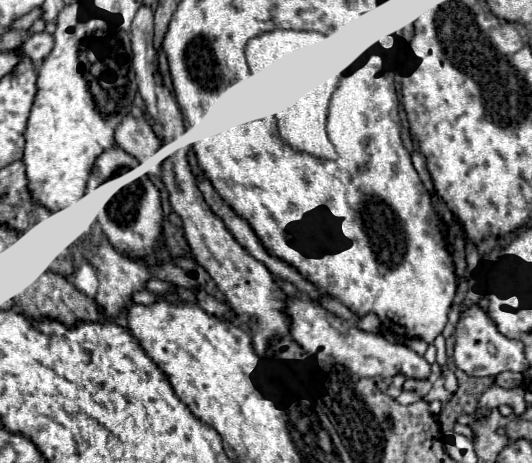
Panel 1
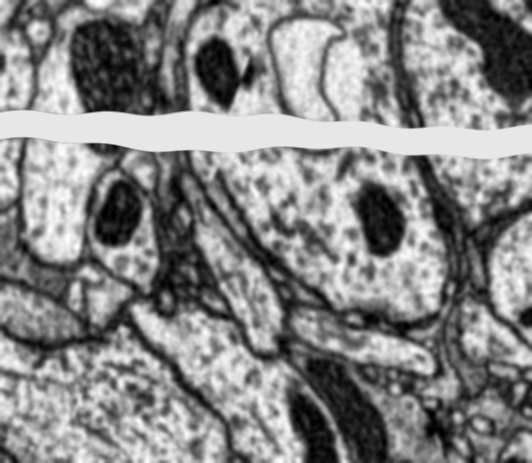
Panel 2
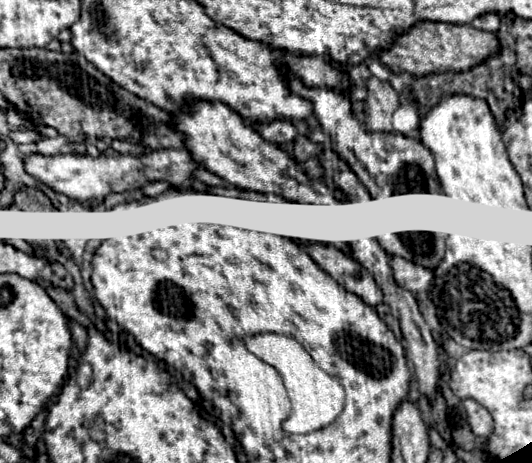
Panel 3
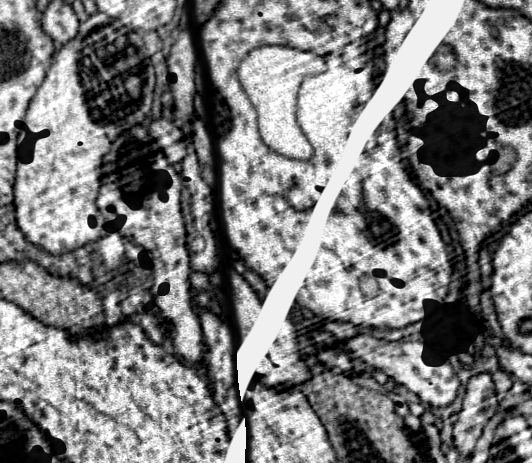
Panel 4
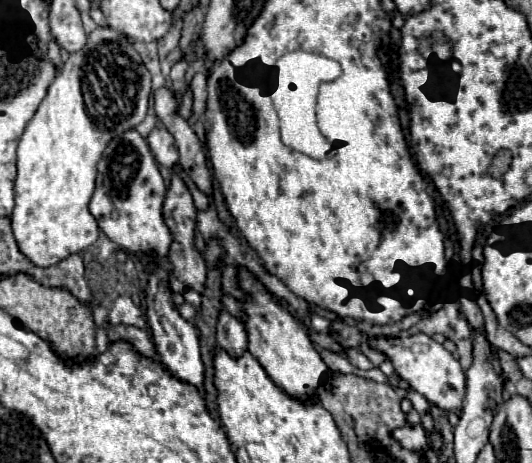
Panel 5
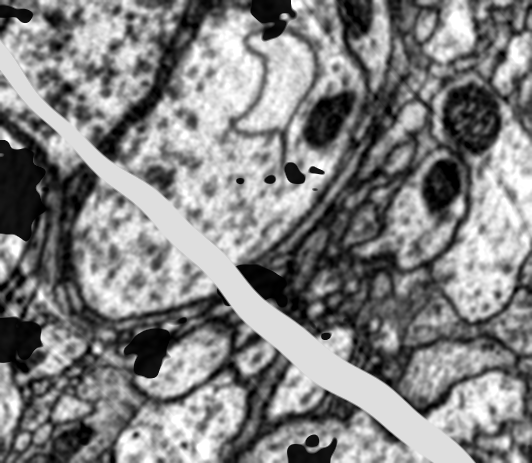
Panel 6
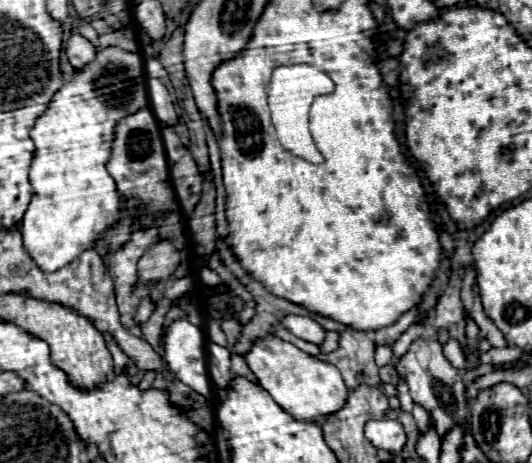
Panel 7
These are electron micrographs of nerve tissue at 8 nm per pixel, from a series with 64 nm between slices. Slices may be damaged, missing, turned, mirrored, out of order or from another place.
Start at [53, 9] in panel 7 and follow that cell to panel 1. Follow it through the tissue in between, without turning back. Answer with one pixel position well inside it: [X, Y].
[41, 45]

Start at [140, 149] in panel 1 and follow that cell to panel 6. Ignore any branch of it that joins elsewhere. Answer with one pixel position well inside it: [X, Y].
[399, 157]

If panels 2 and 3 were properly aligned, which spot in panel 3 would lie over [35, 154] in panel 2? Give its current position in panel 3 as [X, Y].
[513, 202]

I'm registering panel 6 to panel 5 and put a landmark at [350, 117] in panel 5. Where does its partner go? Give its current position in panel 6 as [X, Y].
[227, 80]

